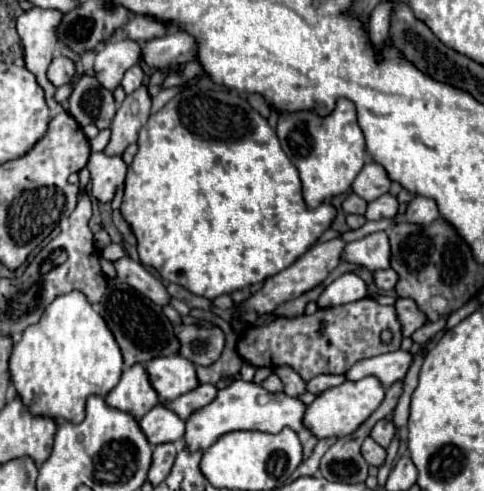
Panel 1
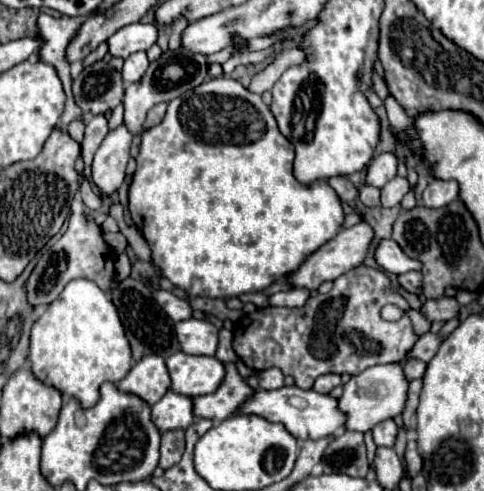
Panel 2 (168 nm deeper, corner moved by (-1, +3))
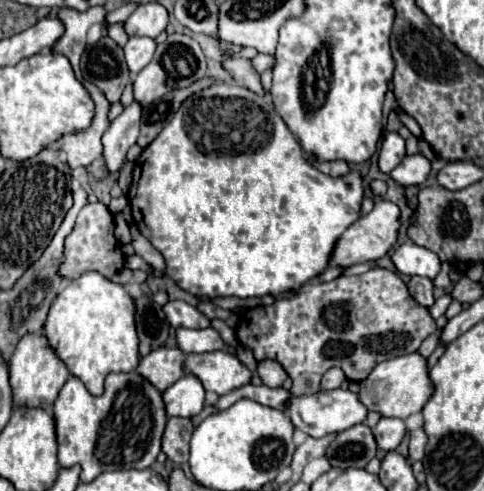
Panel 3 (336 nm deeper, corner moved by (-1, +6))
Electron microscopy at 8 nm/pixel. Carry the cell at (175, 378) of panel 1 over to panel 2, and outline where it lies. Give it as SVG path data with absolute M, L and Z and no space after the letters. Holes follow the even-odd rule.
M183 351L173 353L167 367L171 389L189 397L215 393L225 377L225 365L217 357L193 357Z

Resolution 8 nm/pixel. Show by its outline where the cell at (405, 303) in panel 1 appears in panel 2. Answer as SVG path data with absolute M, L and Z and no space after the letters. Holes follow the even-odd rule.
M441 297L441 299L429 299L423 303L423 315L431 321L449 321L457 315L459 303L455 297Z

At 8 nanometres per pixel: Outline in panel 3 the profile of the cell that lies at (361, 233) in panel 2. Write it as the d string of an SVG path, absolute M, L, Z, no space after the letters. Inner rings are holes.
M377 200L375 208L367 216L361 216L355 224L351 224L343 232L343 236L337 240L337 244L331 252L329 266L347 268L353 264L363 264L363 262L371 262L371 260L385 256L397 240L397 230L399 230L399 208L393 202Z

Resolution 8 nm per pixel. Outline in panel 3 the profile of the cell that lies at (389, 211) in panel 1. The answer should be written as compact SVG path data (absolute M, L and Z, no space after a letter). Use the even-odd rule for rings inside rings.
M419 154L405 156L403 162L391 172L391 178L397 186L421 186L427 182L431 172L431 162Z

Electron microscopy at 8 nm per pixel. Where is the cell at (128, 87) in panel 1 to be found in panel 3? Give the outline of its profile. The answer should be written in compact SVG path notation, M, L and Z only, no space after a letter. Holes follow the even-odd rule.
M131 36L123 50L125 50L125 62L129 66L129 72L131 72L131 76L135 76L141 68L145 68L151 62L153 52L155 52L155 40L147 38L147 36L143 36L143 38Z

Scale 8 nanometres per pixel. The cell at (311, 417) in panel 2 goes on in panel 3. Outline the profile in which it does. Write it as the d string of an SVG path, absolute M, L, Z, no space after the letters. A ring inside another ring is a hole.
M335 388L335 390L319 390L313 396L291 396L289 404L285 404L285 408L281 408L291 424L297 430L303 430L305 434L313 436L313 438L323 438L327 434L337 434L343 432L347 428L351 428L357 422L363 422L367 416L365 406L359 402L357 394L343 390L343 388Z

